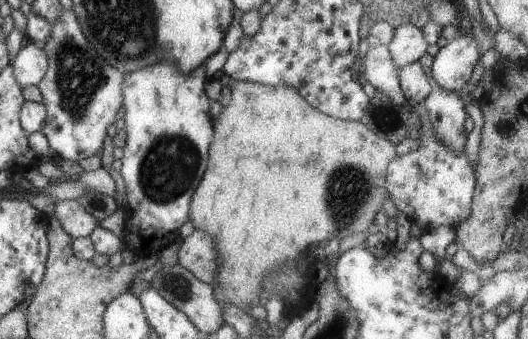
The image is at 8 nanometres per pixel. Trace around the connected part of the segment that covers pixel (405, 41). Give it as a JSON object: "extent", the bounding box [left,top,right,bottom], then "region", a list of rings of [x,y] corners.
{"extent":[386,22,427,69],"region":[[[409,22],[394,28],[393,37],[386,46],[393,65],[398,69],[418,61],[427,47],[422,30]]]}

